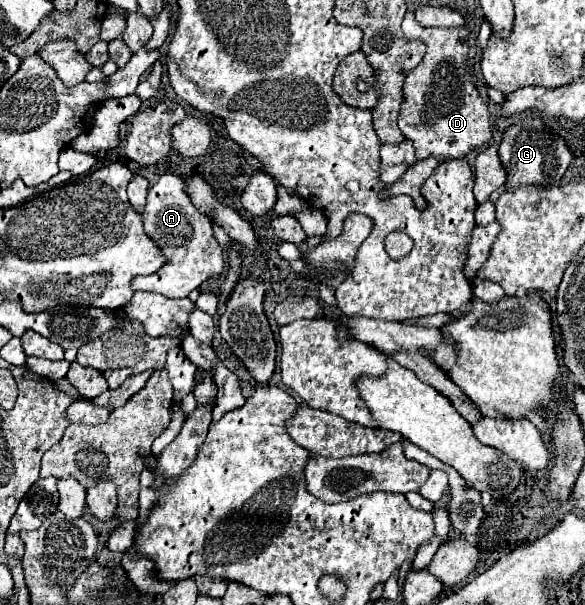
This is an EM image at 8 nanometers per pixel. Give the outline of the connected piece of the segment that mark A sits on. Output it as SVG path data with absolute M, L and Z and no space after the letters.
M164 174L148 192L148 204L142 212L144 232L150 240L160 248L162 256L166 258L164 266L148 276L136 276L130 286L132 290L156 292L168 298L182 298L188 296L194 288L198 288L206 278L220 276L226 270L224 252L214 238L210 220L204 218L184 188L184 180L174 174Z

